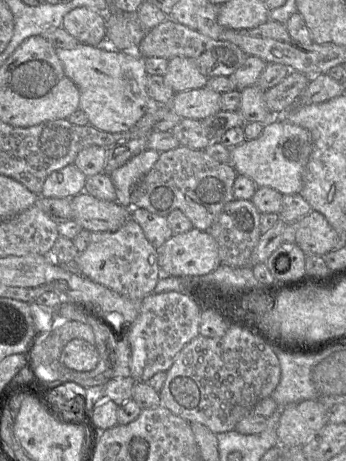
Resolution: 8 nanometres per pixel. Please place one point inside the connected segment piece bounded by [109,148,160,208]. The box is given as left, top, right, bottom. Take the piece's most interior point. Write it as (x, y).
(124, 178)

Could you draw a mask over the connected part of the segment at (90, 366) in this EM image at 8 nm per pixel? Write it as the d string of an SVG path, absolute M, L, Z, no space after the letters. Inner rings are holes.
M73 339L63 348L60 362L69 369L89 372L97 367L99 354L95 345L83 339Z

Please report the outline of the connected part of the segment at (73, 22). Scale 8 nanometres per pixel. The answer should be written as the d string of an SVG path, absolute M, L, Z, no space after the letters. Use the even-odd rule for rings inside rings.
M78 7L63 17L62 28L80 43L105 45L105 13L87 7Z

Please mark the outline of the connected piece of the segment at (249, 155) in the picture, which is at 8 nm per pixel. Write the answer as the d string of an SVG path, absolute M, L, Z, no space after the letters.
M275 115L264 124L259 137L246 139L230 149L230 164L238 175L250 178L257 187L270 187L282 195L298 194L312 150L313 140L308 130L287 122L283 115Z

